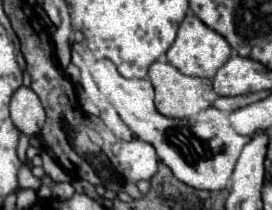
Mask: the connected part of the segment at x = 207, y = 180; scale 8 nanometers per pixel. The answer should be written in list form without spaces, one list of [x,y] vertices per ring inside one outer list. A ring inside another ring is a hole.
[[[109,60],[95,62],[91,66],[91,76],[101,94],[115,106],[117,114],[131,128],[131,132],[139,140],[149,142],[155,148],[159,160],[167,164],[181,182],[199,190],[223,190],[227,186],[235,162],[243,146],[251,138],[237,134],[225,112],[217,110],[215,106],[209,106],[207,110],[201,110],[197,116],[187,120],[165,118],[155,110],[153,86],[147,78],[127,80],[117,72],[117,66],[113,66],[113,62]]]

